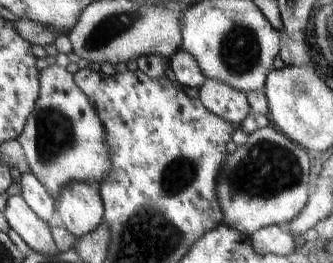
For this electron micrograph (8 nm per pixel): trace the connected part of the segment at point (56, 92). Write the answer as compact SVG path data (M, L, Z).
M60 65L42 69L39 72L39 83L38 100L24 125L22 134L17 138L23 148L30 172L42 182L42 186L50 192L54 200L58 198L60 188L70 182L86 182L86 184L96 182L100 186L112 168L110 168L110 156L104 146L106 132L102 128L102 120L96 114L96 108L86 98L86 94L82 94L82 90L76 86L73 75Z

